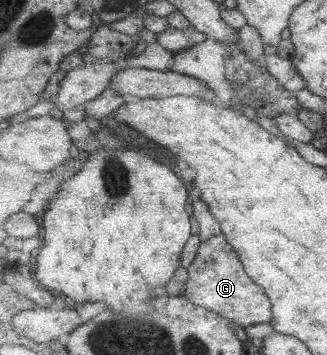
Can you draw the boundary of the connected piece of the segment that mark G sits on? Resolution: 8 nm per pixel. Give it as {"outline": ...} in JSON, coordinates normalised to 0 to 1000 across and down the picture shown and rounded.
{"outline":[[[679,656],[639,679],[621,679],[602,715],[599,732],[581,746],[578,792],[566,837],[596,859],[642,870],[709,907],[725,910],[740,927],[792,915],[792,910],[826,910],[835,893],[832,848],[810,817],[774,792],[771,780],[749,763],[746,738],[734,732],[722,701],[694,679]]]}

